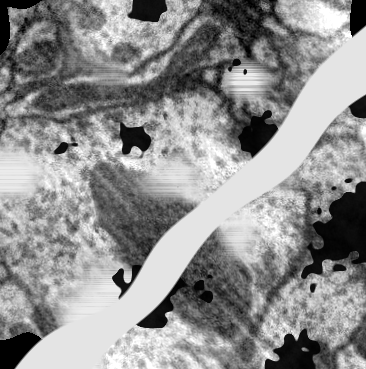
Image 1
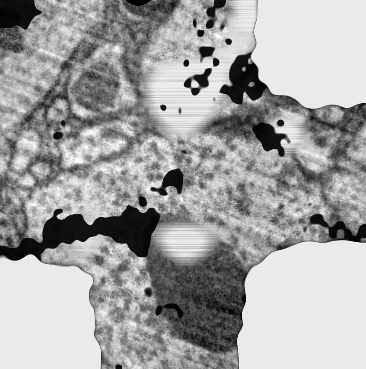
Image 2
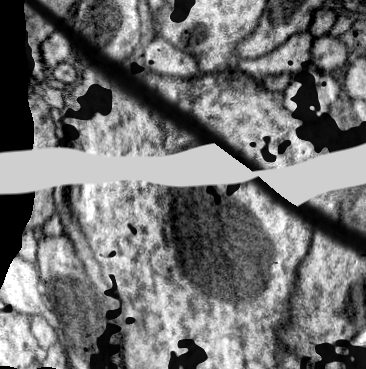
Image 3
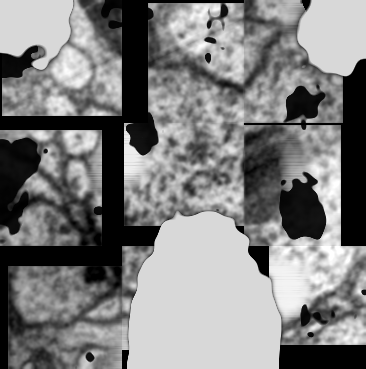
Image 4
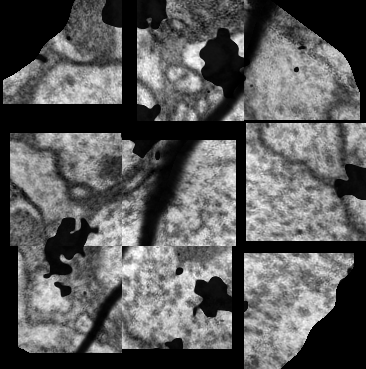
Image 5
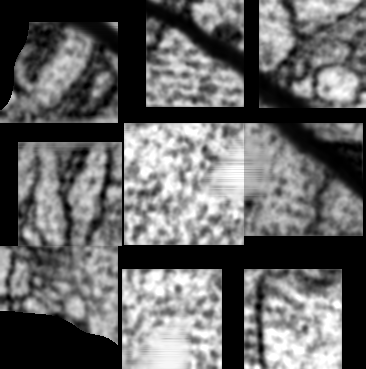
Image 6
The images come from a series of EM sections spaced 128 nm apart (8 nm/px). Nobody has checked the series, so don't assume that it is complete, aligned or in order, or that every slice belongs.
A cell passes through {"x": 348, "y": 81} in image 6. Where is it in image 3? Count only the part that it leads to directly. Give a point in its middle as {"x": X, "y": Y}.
{"x": 328, "y": 53}

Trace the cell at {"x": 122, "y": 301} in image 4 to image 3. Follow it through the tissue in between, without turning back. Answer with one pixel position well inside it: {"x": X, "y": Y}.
{"x": 105, "y": 25}

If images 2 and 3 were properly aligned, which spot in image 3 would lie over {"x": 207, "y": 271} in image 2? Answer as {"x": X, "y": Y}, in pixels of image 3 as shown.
{"x": 229, "y": 226}

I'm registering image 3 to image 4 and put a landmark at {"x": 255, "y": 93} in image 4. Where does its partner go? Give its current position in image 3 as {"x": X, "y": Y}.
{"x": 295, "y": 280}

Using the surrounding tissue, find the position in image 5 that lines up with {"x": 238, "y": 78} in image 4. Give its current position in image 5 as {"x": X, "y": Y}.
{"x": 270, "y": 146}

